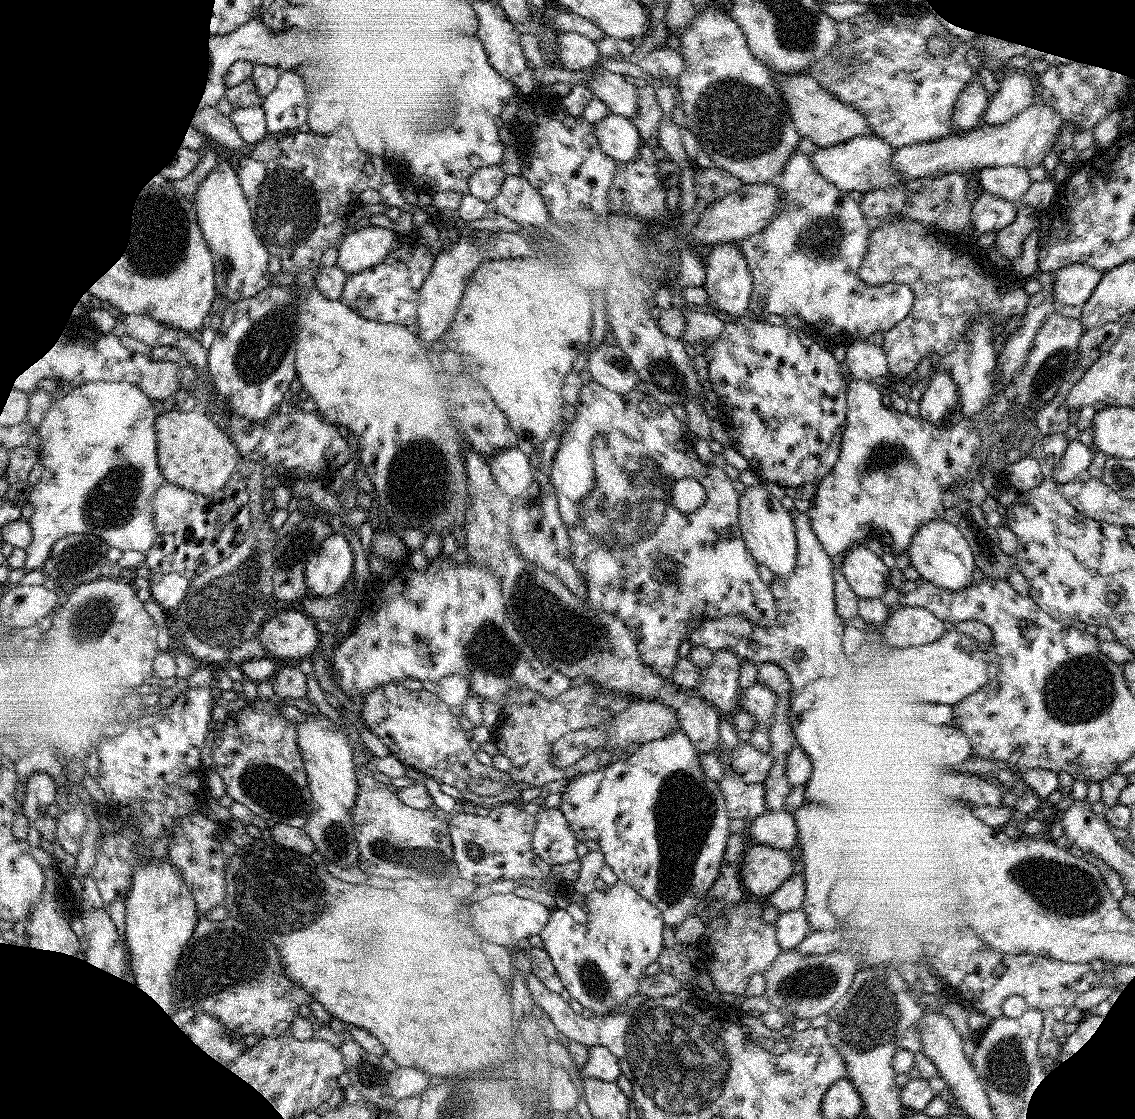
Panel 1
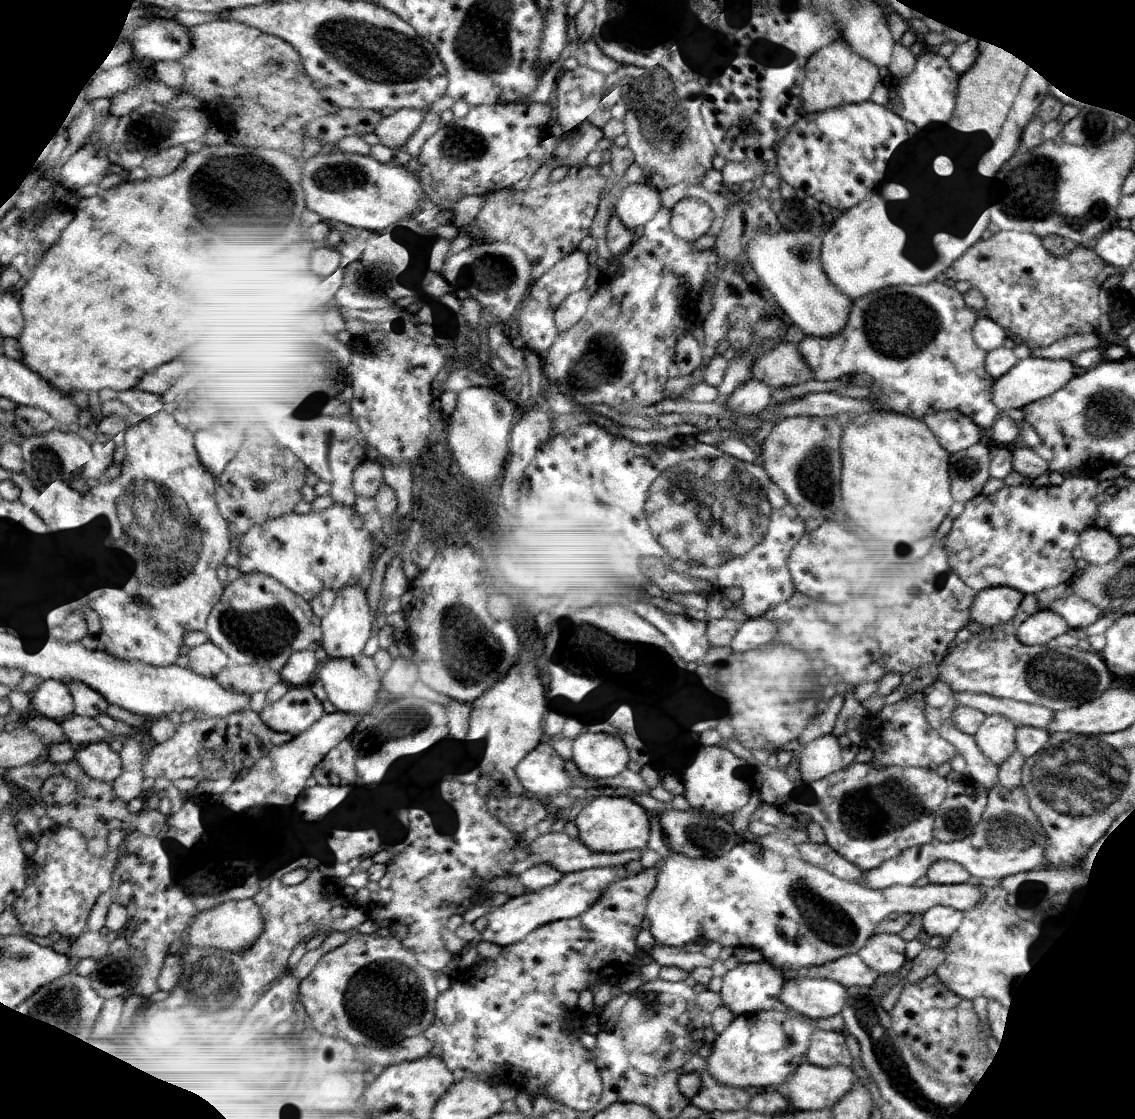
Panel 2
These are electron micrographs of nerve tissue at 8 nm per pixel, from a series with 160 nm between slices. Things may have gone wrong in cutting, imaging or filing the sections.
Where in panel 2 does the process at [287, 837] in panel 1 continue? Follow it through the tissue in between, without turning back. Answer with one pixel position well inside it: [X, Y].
[396, 130]

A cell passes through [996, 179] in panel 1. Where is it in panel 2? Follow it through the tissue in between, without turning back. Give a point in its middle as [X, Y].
[941, 921]

